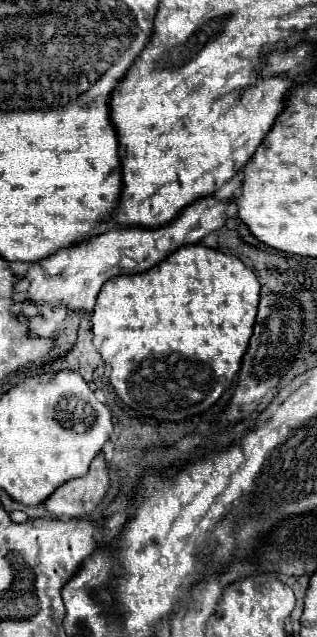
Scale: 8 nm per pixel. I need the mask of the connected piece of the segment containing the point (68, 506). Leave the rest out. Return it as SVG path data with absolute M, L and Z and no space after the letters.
M100 452L92 464L86 476L74 478L66 484L62 484L46 502L46 510L54 514L56 518L68 520L68 518L84 518L90 514L98 502L104 498L110 486L108 466L104 460L104 454Z

